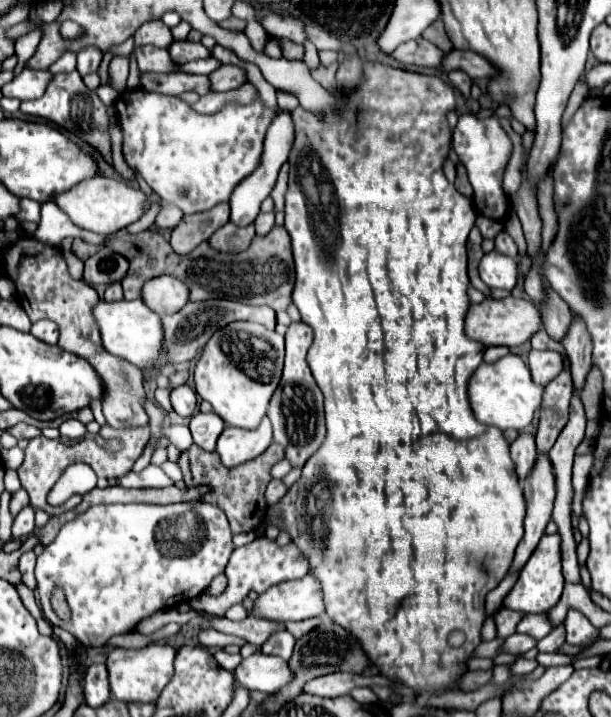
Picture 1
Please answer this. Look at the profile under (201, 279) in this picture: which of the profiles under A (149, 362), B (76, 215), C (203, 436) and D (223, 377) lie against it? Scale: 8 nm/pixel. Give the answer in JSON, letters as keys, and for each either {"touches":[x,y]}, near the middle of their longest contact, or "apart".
{"A":{"touches":[132,299]},"B":{"touches":[116,232]},"C":"apart","D":"apart"}

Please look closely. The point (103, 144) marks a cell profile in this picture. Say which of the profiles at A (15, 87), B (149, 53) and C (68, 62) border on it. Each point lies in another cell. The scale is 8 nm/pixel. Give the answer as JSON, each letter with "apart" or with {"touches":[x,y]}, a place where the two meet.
{"A":{"touches":[42,93]},"B":"apart","C":{"touches":[64,72]}}

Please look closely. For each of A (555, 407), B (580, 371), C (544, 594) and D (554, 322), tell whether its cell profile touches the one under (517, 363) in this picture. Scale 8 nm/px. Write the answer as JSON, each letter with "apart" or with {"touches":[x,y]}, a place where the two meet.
{"A":{"touches":[542,399]},"B":"apart","C":"apart","D":"apart"}

